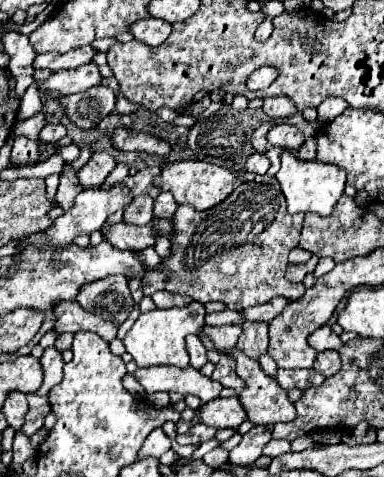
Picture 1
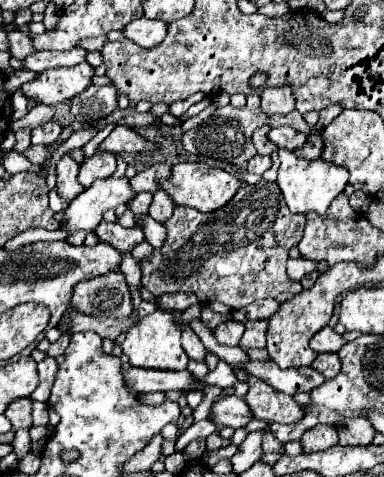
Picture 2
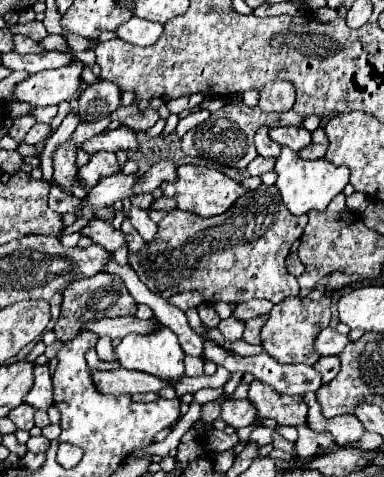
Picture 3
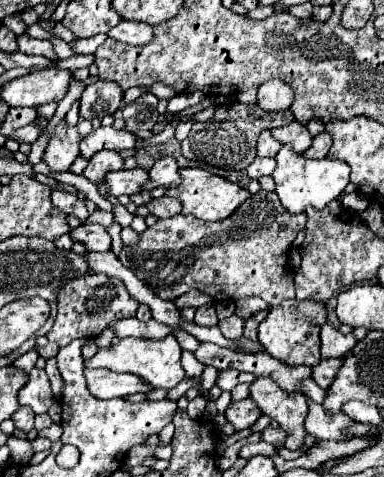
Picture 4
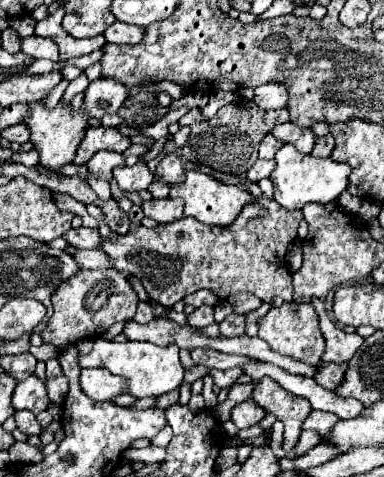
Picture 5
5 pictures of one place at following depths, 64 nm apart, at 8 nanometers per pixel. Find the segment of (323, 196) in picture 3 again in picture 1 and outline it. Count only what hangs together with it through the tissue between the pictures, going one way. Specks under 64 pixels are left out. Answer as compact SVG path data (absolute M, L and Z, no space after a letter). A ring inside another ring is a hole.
M282 152L282 168L278 170L276 178L280 182L280 188L284 192L288 212L316 212L320 216L330 216L336 208L336 202L344 194L346 184L346 172L334 164L322 164L322 162L304 162L292 156L290 152Z

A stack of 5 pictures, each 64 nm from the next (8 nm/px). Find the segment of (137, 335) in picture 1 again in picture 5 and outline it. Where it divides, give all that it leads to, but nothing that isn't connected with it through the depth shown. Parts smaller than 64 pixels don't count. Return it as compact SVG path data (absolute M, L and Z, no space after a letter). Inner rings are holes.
M102 338L94 340L94 348L88 356L80 356L80 368L96 368L104 366L110 372L124 376L128 380L128 394L134 394L138 398L144 396L162 396L174 388L178 388L184 380L184 368L178 358L178 346L168 344L168 346L156 346L150 342L108 342Z

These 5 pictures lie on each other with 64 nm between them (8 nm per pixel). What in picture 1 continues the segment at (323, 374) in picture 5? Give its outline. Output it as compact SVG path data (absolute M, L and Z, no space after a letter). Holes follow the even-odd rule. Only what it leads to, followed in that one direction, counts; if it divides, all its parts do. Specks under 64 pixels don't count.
M336 350L320 352L318 358L316 358L316 364L314 364L314 370L320 372L320 374L324 374L324 376L334 376L340 370L338 352Z

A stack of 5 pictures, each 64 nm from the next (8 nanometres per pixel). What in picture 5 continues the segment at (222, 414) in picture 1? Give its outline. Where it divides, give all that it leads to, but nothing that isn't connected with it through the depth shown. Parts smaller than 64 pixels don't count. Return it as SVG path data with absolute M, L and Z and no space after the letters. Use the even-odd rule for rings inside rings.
M246 400L232 410L232 422L236 424L236 428L250 428L258 424L262 418L264 418L264 412L254 400Z

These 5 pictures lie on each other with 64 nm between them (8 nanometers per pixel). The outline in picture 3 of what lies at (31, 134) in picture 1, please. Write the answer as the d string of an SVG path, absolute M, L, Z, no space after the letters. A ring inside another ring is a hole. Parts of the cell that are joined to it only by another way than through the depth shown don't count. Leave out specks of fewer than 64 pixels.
M45 106L36 107L32 110L32 115L35 117L37 122L49 124L51 120L56 116L58 107L57 106Z

